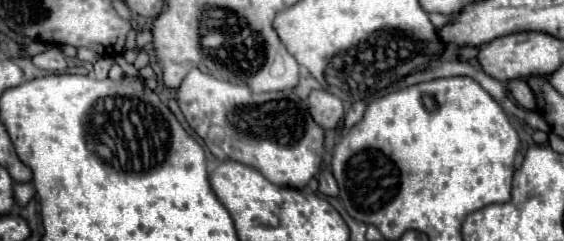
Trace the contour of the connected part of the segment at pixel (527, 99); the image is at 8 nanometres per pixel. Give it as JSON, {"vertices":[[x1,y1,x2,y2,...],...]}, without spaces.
{"vertices":[[513,79,507,83,507,89,509,93,513,95,513,99,525,107,525,109,533,109,535,107,535,97,533,97,533,91,529,89,527,81,525,79]]}

